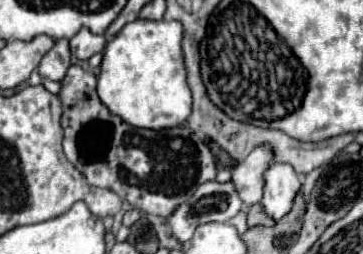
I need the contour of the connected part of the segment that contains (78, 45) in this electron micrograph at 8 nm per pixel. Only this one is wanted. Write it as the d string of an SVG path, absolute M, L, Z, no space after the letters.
M80 29L72 39L70 39L70 51L78 59L90 59L92 55L100 53L106 45L104 35L94 35L90 29Z

